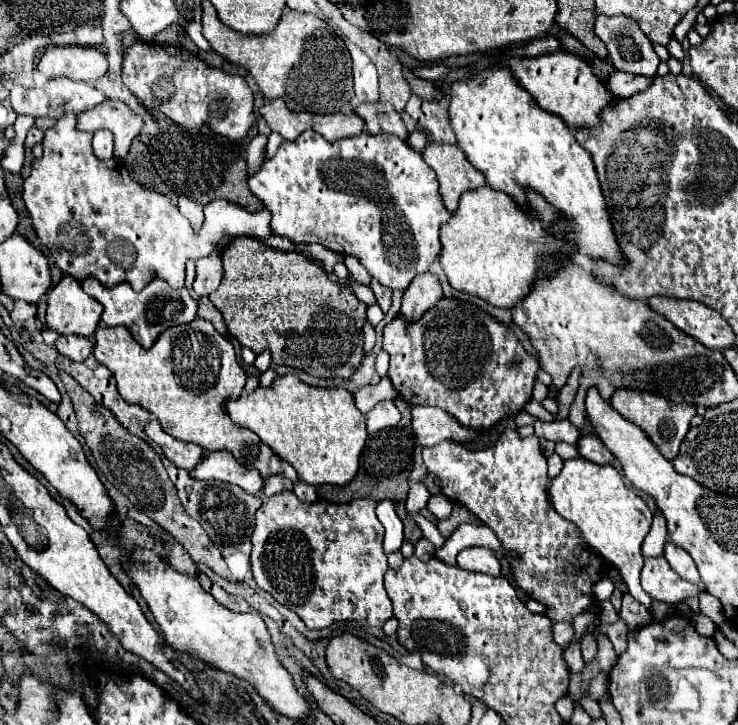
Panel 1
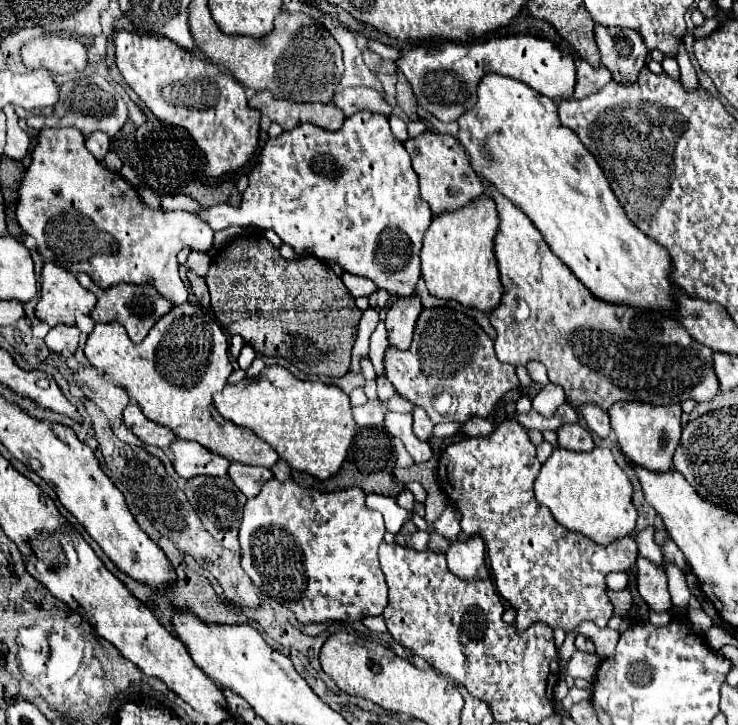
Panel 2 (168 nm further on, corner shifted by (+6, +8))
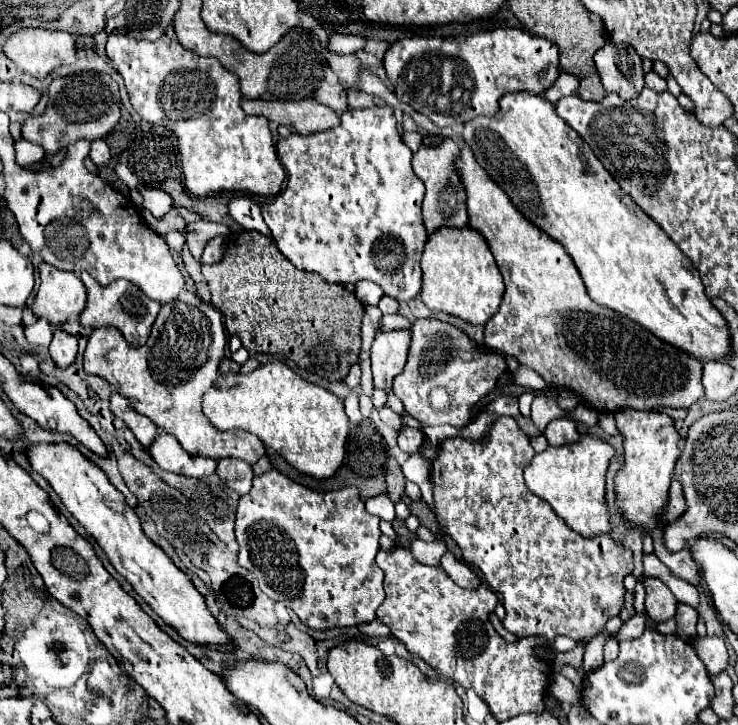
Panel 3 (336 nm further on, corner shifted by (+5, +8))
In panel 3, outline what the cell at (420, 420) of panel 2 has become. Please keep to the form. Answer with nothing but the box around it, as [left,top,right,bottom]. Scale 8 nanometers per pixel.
[397,427,425,455]

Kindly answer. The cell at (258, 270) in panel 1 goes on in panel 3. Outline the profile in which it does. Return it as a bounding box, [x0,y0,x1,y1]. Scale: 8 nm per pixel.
[203,231,363,381]

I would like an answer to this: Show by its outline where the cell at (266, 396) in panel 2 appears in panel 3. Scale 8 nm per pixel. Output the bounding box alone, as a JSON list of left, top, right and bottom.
[203,361,349,479]

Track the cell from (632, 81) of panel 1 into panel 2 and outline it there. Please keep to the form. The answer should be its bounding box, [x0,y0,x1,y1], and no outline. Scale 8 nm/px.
[574,61,612,99]

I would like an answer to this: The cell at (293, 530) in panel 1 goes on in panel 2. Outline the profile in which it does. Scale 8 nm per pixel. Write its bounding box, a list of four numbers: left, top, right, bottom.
[240,479,388,625]

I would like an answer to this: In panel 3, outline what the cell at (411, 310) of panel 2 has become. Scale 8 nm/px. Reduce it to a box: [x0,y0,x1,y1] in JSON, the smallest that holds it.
[371,329,411,391]

